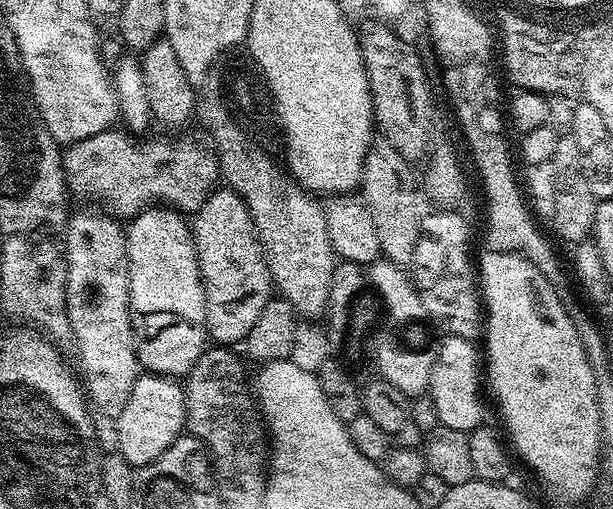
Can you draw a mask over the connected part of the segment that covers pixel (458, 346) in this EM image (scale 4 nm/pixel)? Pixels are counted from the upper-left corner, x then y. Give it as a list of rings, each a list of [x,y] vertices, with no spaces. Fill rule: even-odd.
[[[446,335],[442,339],[444,342],[440,344],[439,350],[434,351],[435,363],[433,364],[433,376],[431,377],[431,388],[429,397],[433,400],[433,405],[437,407],[437,416],[439,417],[440,426],[448,426],[449,428],[457,428],[458,430],[466,430],[468,432],[476,430],[478,426],[484,425],[485,418],[483,418],[483,398],[479,395],[479,358],[481,362],[481,354],[475,351],[476,343],[469,338],[462,338],[461,336]]]

